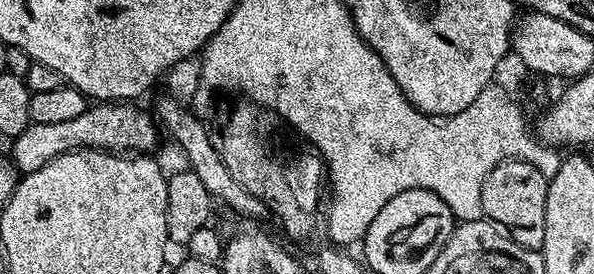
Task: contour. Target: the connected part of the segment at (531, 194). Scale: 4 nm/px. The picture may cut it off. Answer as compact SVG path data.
M513 159L502 161L496 167L492 167L492 171L484 179L484 187L480 191L483 218L493 221L495 225L509 233L513 241L520 243L520 247L541 250L544 243L545 203L548 189L547 177L539 169L532 167L532 163Z

